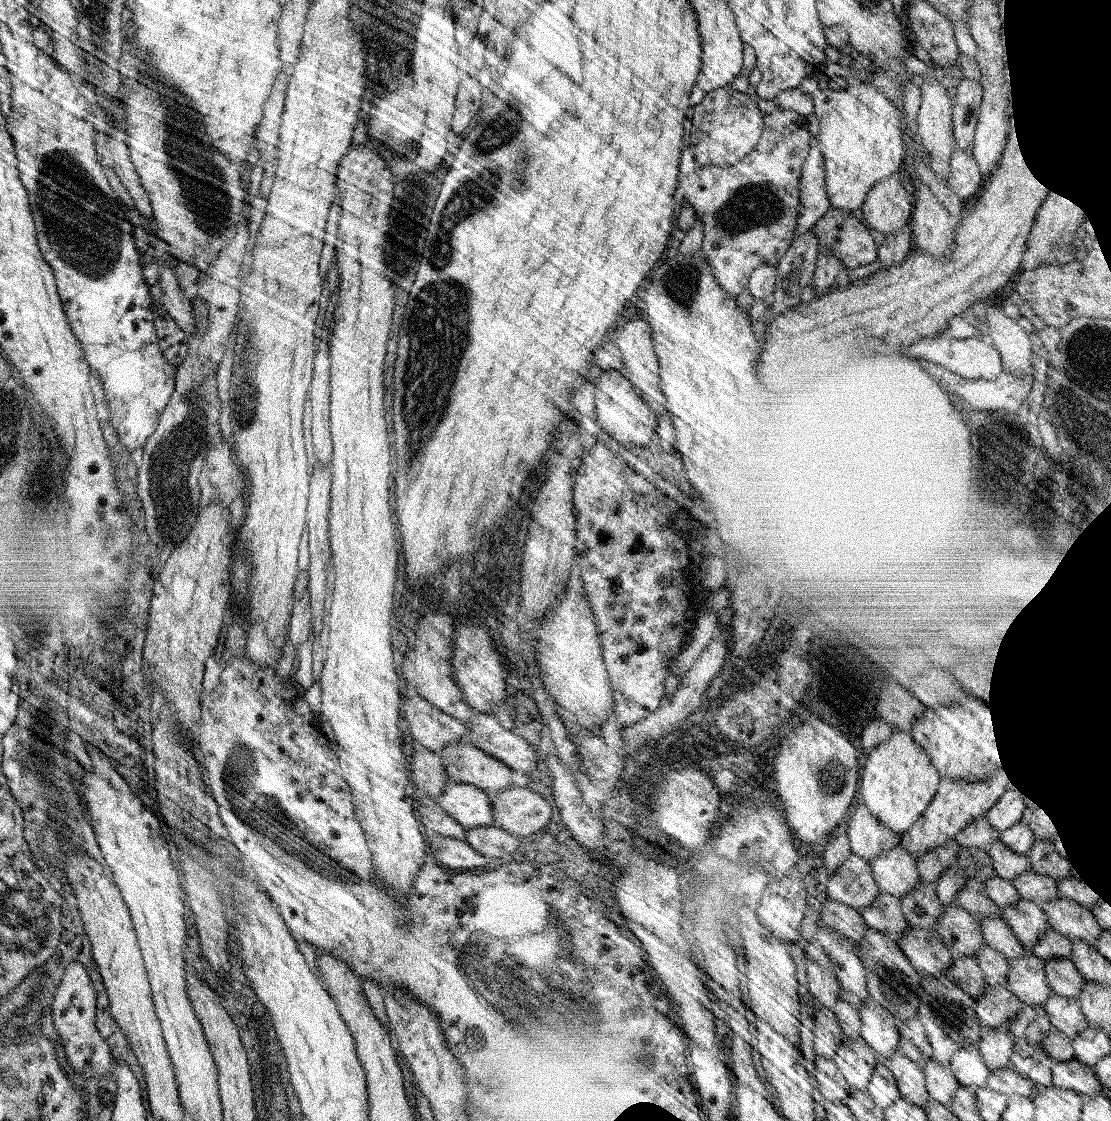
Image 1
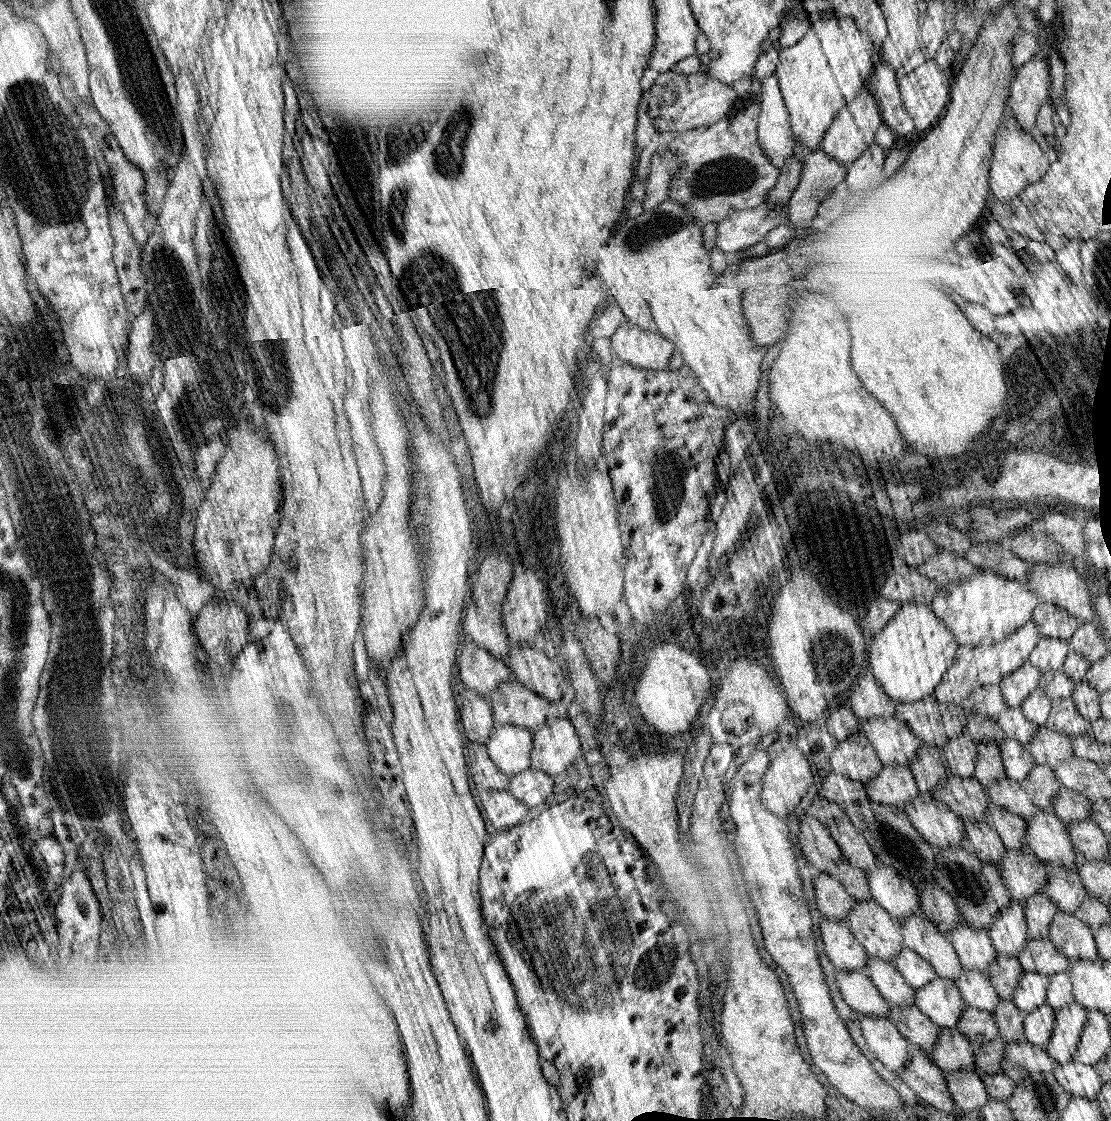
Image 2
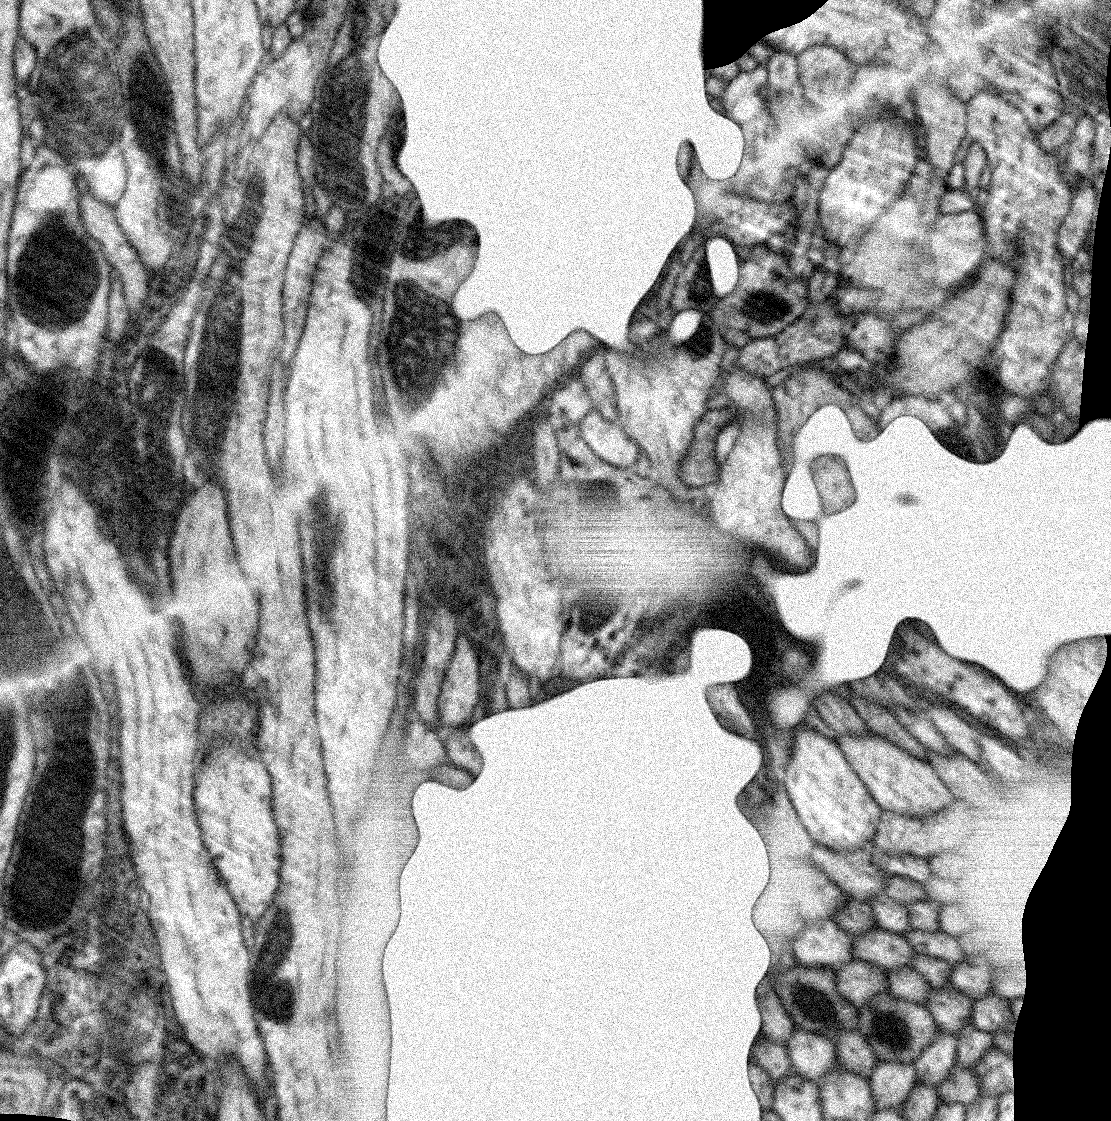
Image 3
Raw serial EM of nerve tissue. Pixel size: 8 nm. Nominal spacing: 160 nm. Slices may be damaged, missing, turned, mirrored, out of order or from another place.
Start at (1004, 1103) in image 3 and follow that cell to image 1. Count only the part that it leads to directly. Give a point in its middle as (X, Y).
(1059, 1112)

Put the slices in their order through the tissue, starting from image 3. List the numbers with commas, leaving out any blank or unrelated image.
3, 2, 1

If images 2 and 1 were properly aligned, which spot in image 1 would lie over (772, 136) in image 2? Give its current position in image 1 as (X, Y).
(811, 172)

